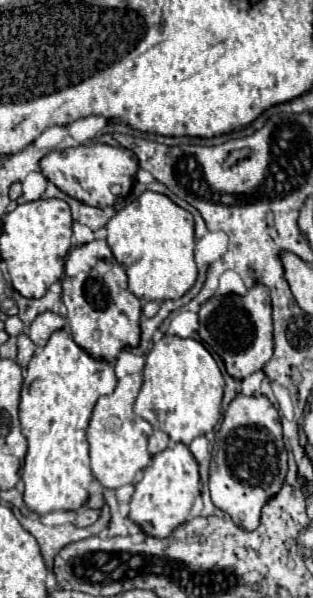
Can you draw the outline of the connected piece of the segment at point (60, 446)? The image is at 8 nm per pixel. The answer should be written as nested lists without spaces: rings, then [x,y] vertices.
[[[57,330],[47,346],[35,350],[21,390],[19,422],[29,442],[21,474],[25,484],[23,500],[39,518],[49,512],[79,510],[87,504],[87,488],[93,480],[93,472],[85,432],[97,398],[111,394],[115,386],[113,364],[89,356],[65,330]]]

